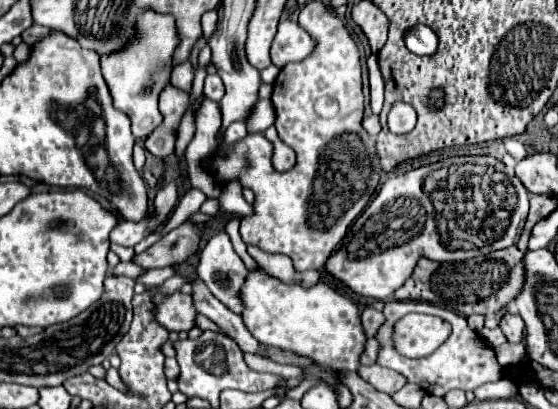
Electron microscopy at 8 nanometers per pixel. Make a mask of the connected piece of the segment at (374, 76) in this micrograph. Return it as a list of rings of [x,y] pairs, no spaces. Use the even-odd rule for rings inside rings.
[[[369,56],[367,58],[367,68],[369,68],[369,92],[371,92],[371,110],[373,114],[381,112],[383,106],[383,78],[377,66],[377,58]]]

